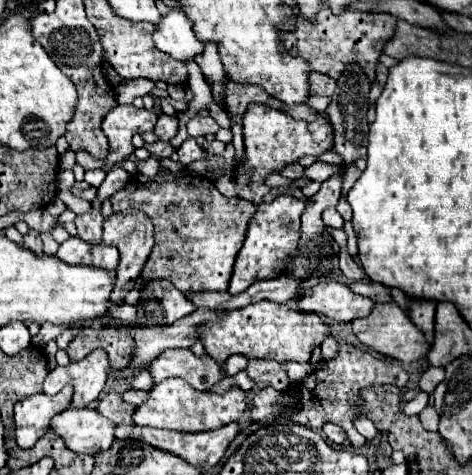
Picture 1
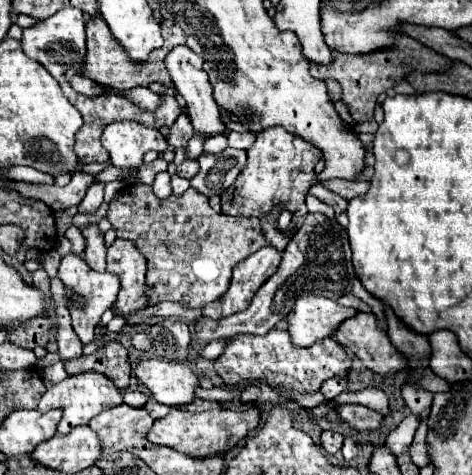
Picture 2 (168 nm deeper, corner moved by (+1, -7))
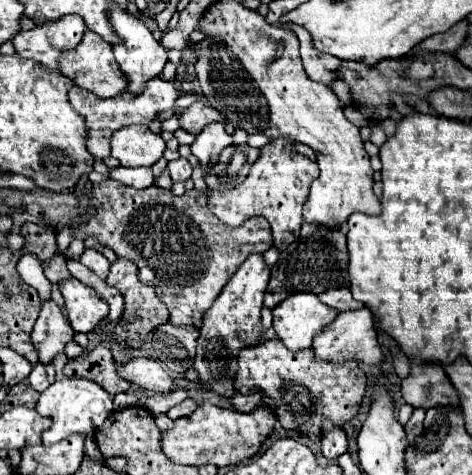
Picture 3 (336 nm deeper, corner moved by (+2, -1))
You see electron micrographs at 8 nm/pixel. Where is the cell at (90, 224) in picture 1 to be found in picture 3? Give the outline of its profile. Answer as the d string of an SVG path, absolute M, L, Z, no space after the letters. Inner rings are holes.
M85 249L85 253L81 255L81 263L85 267L89 267L95 275L99 275L101 279L107 279L109 273L109 261L103 253L99 253L97 249Z

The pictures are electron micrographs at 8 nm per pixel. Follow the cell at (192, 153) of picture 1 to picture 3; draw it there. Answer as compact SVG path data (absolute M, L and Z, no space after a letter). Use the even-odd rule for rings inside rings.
M179 157L177 161L169 161L167 169L169 169L169 173L171 173L171 179L173 179L173 181L187 181L187 179L191 177L193 165L191 165L187 159Z

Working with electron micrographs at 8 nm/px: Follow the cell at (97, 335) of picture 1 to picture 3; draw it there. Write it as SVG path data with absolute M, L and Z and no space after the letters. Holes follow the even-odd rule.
M99 345L93 351L85 351L81 357L69 359L65 369L63 369L63 375L67 375L67 377L85 377L85 379L97 381L111 395L123 393L131 387L131 383L127 383L125 379L119 377L113 355L105 345Z

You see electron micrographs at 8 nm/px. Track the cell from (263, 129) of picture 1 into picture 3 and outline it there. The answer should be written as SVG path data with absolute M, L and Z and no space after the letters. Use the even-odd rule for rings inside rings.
M277 137L261 147L259 159L253 163L247 179L229 191L211 191L209 209L225 225L237 227L245 219L259 215L265 217L273 231L273 243L277 249L285 249L297 239L303 223L303 201L307 199L307 189L311 181L319 175L317 163L293 149L293 141L287 137Z

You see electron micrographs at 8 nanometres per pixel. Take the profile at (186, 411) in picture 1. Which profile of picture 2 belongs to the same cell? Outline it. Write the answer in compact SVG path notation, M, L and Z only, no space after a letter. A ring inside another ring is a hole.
M250 405L246 411L228 411L228 409L212 409L204 413L186 413L180 409L172 409L168 417L154 423L148 433L148 439L154 445L172 447L192 459L206 459L218 453L226 453L236 447L244 437L248 437L260 423L260 411Z

